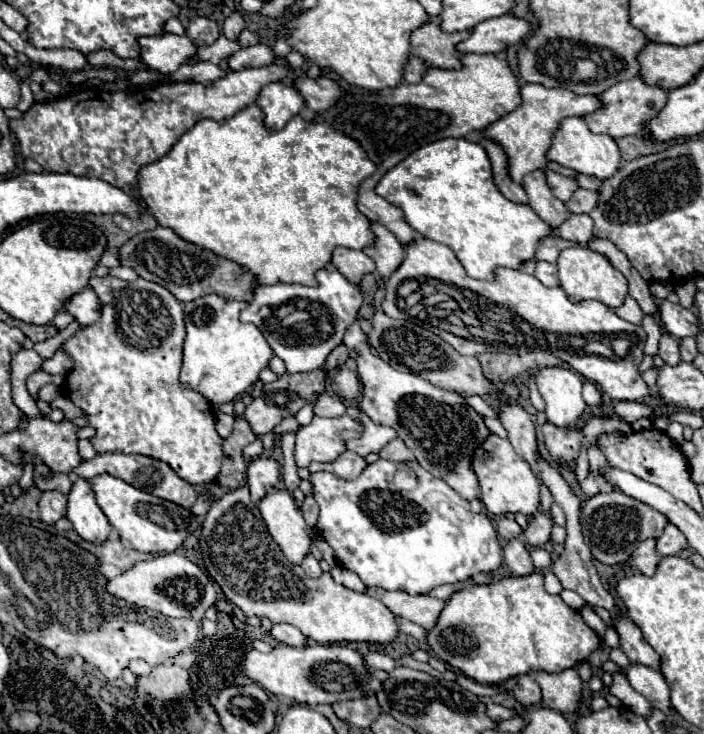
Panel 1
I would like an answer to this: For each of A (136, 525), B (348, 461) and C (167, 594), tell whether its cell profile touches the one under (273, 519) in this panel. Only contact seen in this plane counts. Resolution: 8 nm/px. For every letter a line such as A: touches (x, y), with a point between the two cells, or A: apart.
A: apart
B: apart
C: apart

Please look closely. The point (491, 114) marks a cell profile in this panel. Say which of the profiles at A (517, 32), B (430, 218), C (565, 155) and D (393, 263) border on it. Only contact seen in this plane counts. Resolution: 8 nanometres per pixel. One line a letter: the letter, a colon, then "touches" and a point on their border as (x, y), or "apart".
A: touches (483, 53)
B: touches (396, 165)
C: apart
D: touches (390, 231)

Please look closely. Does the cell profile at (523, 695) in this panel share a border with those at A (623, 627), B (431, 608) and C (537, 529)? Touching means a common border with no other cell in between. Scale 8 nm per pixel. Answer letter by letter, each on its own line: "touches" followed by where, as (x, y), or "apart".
A: apart
B: apart
C: apart

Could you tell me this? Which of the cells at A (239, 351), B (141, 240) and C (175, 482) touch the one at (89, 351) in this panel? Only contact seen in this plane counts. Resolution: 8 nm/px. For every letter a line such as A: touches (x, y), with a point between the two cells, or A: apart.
A: touches (181, 365)
B: touches (162, 287)
C: touches (154, 459)

